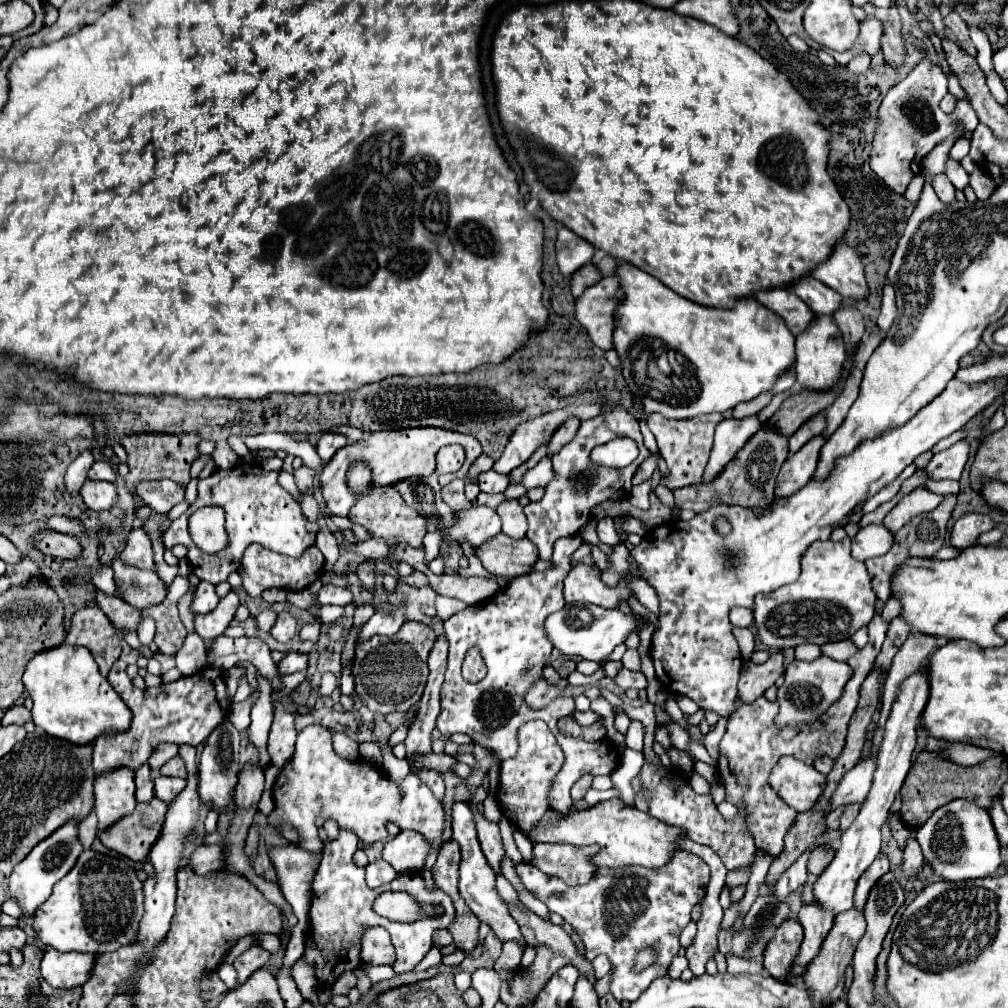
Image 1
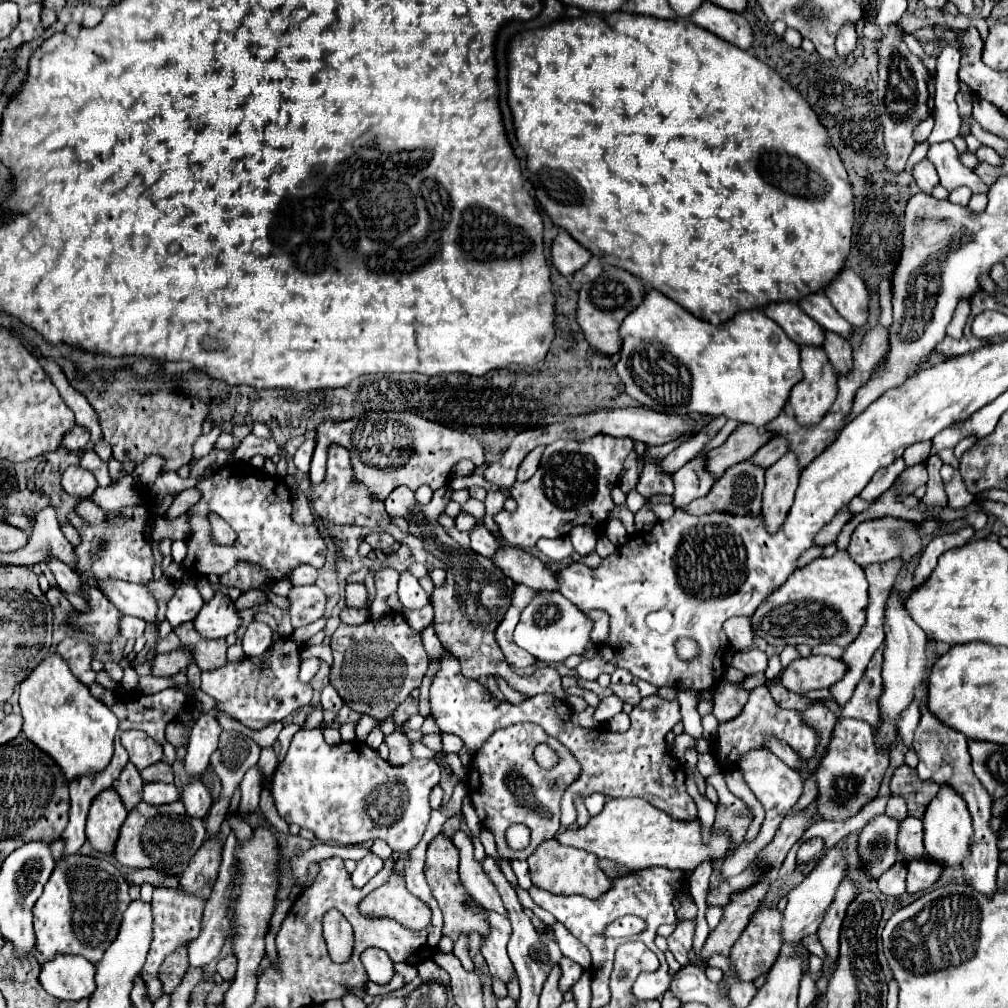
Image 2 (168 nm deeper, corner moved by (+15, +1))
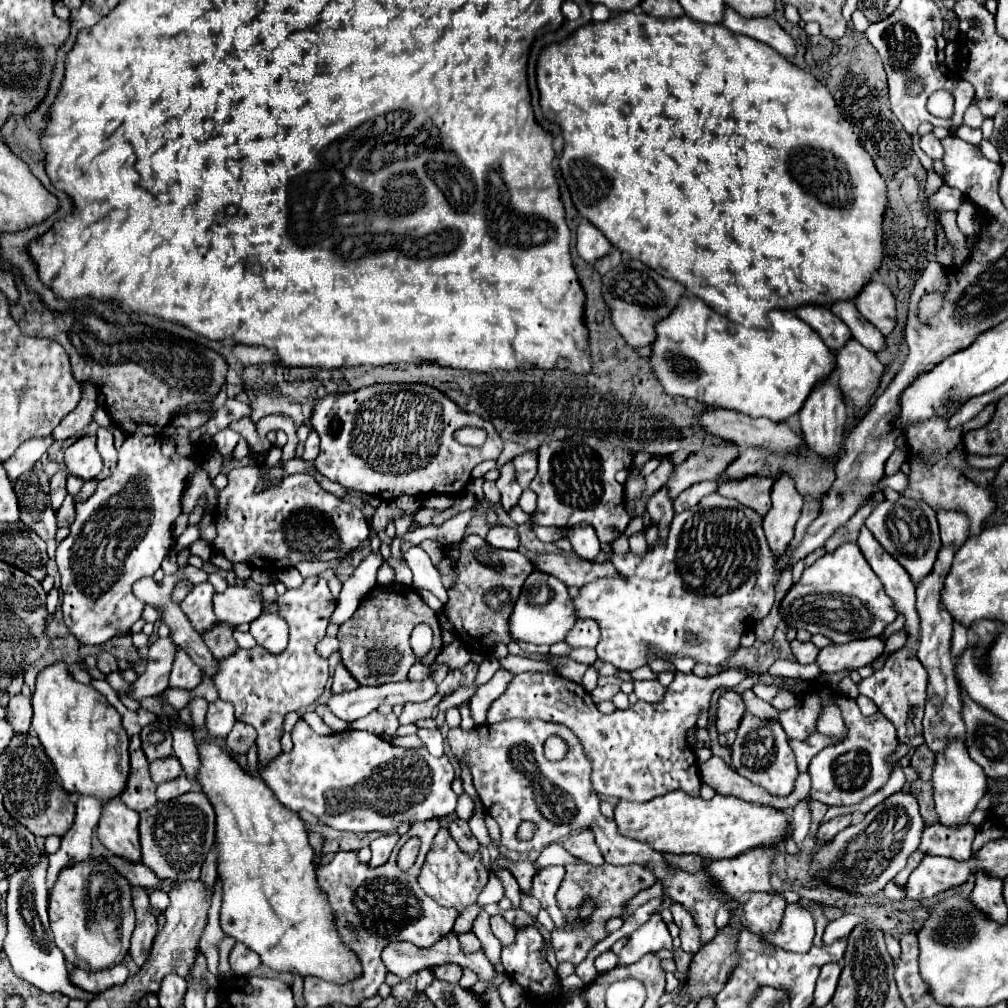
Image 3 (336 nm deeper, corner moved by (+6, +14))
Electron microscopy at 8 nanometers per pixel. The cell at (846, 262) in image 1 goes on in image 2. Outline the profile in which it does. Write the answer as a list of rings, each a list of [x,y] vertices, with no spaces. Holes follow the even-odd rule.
[[[845,267],[839,277],[827,287],[825,295],[833,307],[855,327],[863,327],[869,317],[869,293],[861,277]]]

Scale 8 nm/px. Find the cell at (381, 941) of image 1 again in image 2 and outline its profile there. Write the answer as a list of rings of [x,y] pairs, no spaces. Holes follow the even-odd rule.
[[[367,949],[367,951],[363,951],[361,961],[363,961],[365,969],[367,969],[369,979],[373,983],[377,983],[377,985],[387,985],[395,975],[393,961],[383,949]]]

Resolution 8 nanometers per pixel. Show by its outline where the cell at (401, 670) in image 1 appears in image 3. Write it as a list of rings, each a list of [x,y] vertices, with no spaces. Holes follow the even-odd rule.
[[[400,584],[376,586],[360,602],[354,616],[340,626],[338,642],[340,642],[342,664],[358,680],[360,686],[404,682],[408,670],[416,662],[422,662],[426,666],[434,662],[436,654],[442,648],[440,632],[442,630],[436,612],[428,604],[424,604],[424,600],[416,594],[412,586],[400,586]],[[422,622],[426,622],[434,630],[434,646],[424,658],[418,658],[410,646],[410,632],[416,624]]]

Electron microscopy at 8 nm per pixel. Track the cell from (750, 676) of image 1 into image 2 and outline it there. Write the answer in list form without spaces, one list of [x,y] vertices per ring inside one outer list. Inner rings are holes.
[[[721,681],[719,687],[715,689],[715,701],[713,701],[713,715],[717,717],[719,723],[731,721],[737,717],[747,703],[749,691],[743,689],[739,683],[725,683]]]

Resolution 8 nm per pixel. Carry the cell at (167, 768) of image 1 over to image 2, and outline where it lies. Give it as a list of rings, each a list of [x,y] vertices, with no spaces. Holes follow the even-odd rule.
[[[155,763],[147,769],[141,771],[141,779],[145,783],[151,783],[151,781],[159,781],[159,783],[173,783],[173,771],[171,771],[171,765],[169,763]]]

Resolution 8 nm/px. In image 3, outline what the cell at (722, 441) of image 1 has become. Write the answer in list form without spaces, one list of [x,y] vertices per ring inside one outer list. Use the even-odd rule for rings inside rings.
[[[706,480],[706,482],[700,482],[700,484],[692,484],[690,488],[686,488],[676,500],[674,500],[674,510],[676,512],[682,512],[686,508],[692,508],[694,504],[698,504],[698,500],[702,496],[708,496],[712,492],[716,492],[720,486],[718,480]]]

